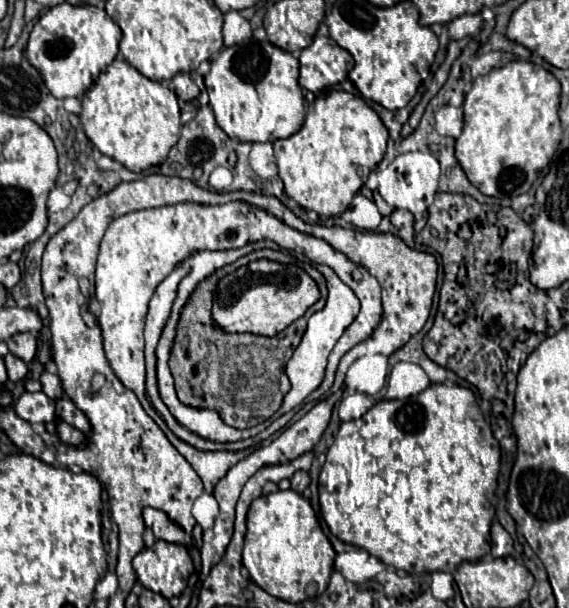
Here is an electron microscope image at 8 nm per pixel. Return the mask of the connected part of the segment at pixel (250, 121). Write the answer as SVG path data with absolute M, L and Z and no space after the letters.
M251 40L223 48L205 76L209 104L223 132L241 142L275 142L293 136L305 118L303 92L297 82L299 60L269 40Z

